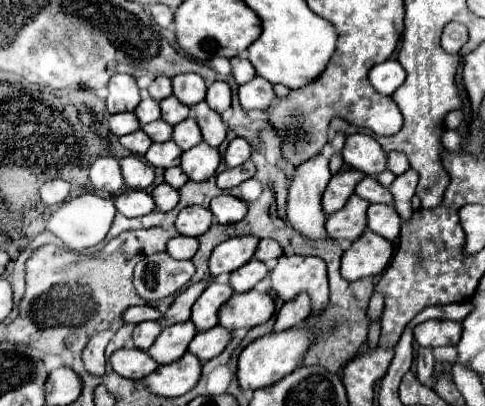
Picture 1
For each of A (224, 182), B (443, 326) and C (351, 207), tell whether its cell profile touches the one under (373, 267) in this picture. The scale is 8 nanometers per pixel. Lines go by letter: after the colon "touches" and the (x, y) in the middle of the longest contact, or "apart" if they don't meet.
A: apart
B: apart
C: touches (359, 235)

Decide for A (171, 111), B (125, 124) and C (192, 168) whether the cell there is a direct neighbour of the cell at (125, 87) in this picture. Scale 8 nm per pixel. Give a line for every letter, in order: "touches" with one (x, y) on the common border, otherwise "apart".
A: apart
B: touches (122, 112)
C: apart

